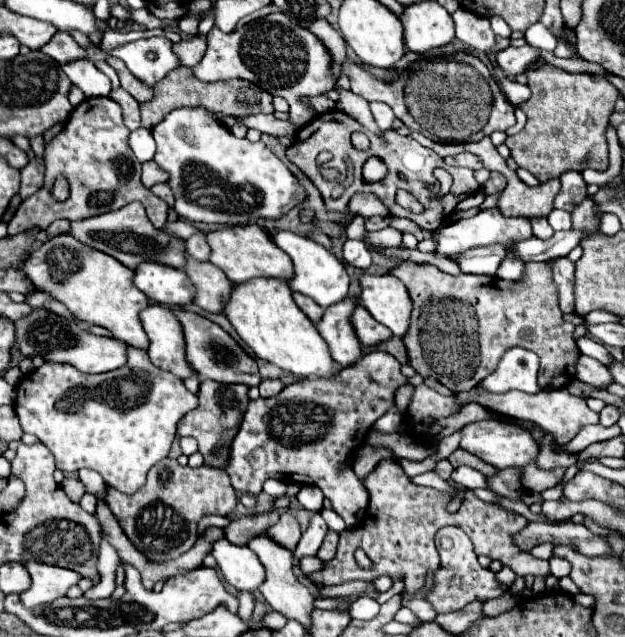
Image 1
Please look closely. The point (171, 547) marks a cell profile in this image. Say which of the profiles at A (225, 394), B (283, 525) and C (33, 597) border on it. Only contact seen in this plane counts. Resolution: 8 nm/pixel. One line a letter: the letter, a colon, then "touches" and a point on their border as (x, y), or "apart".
A: touches (214, 468)
B: apart
C: apart

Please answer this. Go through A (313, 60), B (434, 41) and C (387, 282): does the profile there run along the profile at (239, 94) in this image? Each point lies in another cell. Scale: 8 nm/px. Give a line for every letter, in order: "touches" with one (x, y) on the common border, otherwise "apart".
A: touches (232, 79)
B: apart
C: apart

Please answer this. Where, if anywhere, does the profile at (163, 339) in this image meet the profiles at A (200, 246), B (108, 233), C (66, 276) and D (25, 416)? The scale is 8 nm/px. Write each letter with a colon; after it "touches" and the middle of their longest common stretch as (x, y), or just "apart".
A: apart
B: apart
C: touches (143, 327)
D: touches (161, 368)

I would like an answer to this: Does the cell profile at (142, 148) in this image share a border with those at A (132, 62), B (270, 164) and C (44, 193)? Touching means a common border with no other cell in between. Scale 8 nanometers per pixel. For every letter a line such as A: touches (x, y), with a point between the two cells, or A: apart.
A: apart
B: touches (155, 143)
C: touches (132, 150)

